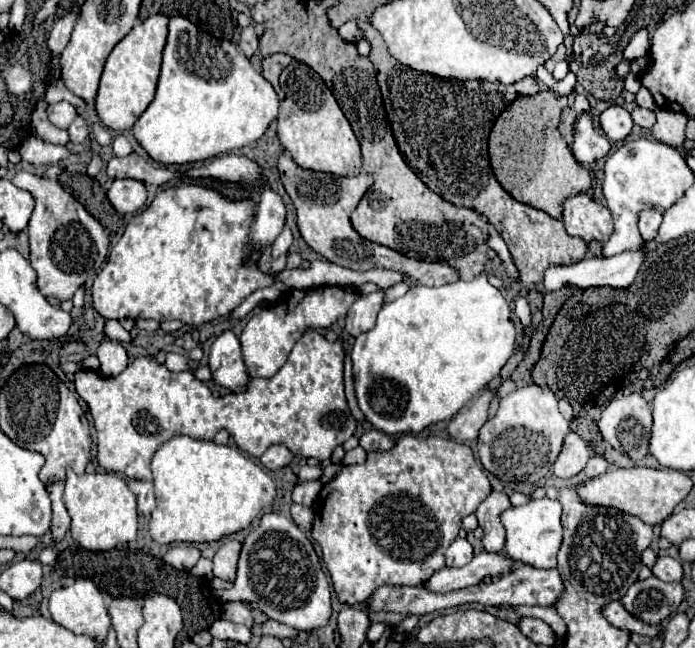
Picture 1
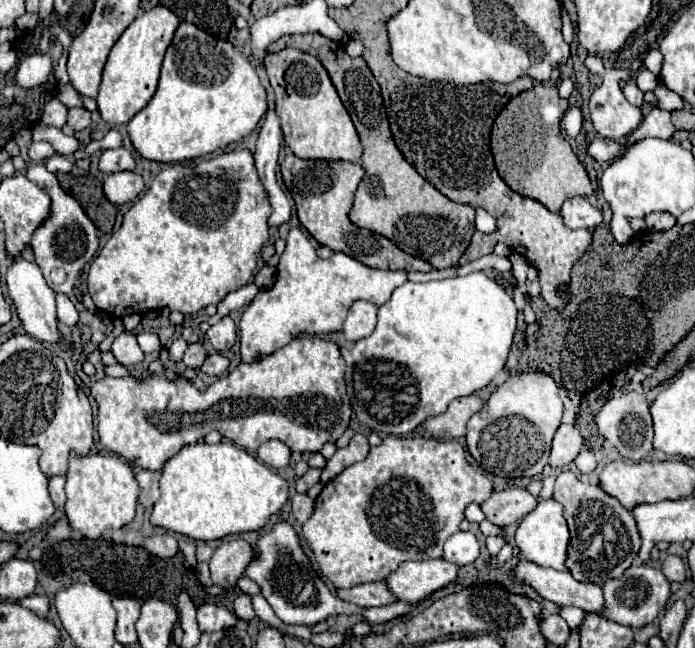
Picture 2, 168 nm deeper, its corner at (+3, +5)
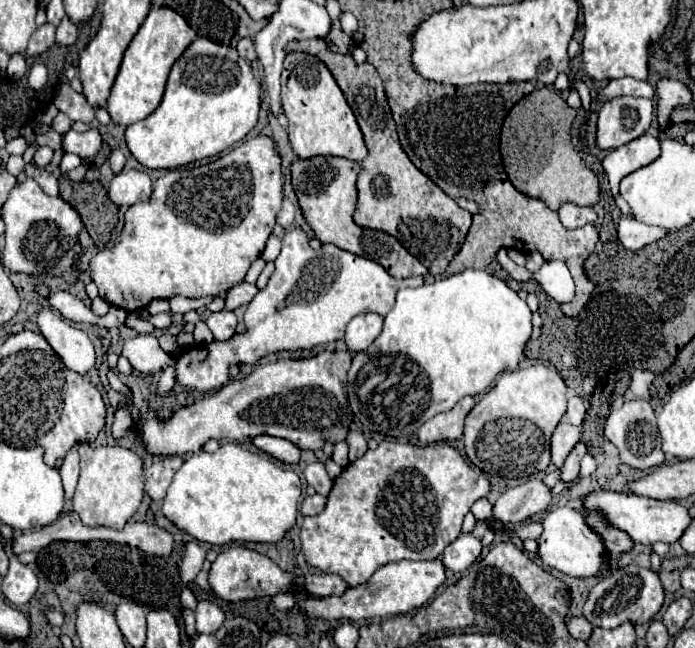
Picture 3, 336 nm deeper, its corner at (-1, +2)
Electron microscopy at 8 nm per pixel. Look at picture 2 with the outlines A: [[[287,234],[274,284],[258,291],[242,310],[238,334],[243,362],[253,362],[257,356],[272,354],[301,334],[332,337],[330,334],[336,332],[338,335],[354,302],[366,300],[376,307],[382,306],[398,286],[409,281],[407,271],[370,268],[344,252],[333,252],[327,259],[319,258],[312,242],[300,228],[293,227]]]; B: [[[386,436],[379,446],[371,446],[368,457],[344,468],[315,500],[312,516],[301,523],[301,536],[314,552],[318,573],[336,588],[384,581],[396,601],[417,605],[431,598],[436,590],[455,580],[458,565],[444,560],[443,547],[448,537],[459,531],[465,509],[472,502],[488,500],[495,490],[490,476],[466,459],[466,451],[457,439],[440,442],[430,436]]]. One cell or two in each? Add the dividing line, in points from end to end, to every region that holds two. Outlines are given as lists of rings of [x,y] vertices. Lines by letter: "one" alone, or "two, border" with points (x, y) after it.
A: one
B: two, border (442, 557), (404, 560), (382, 580)

